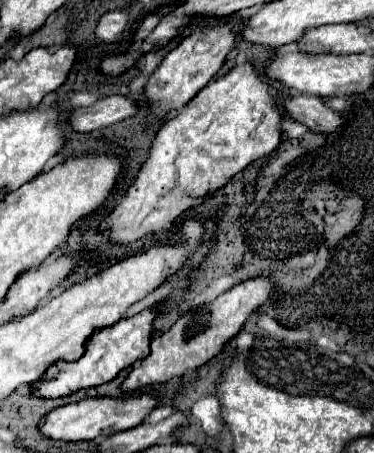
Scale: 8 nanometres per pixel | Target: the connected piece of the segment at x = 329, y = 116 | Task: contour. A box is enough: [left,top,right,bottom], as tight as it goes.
[283,96,343,132]

